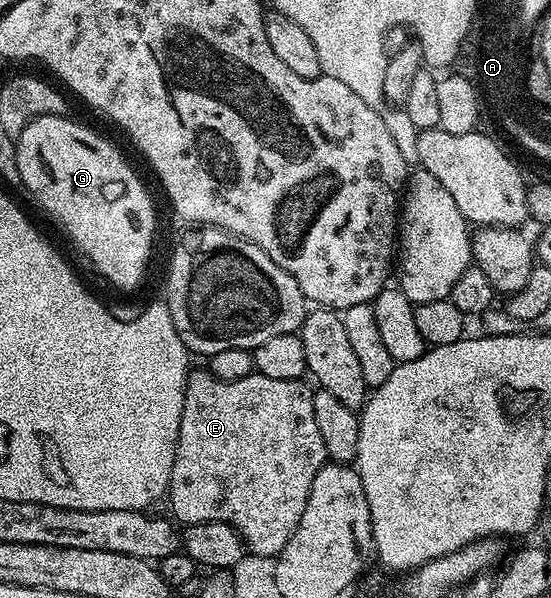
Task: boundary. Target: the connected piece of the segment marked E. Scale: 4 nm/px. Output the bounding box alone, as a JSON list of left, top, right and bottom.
[168,369,328,559]

